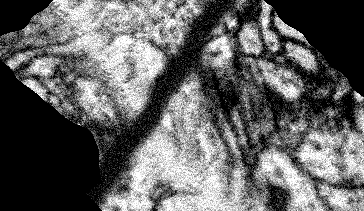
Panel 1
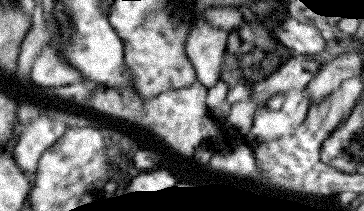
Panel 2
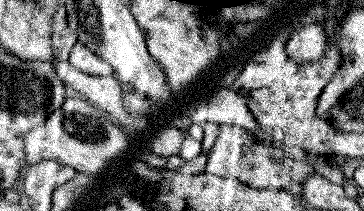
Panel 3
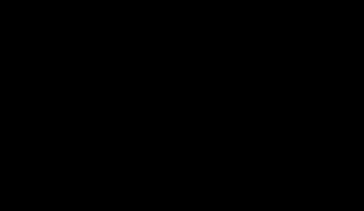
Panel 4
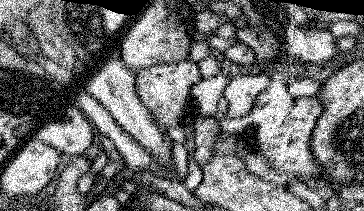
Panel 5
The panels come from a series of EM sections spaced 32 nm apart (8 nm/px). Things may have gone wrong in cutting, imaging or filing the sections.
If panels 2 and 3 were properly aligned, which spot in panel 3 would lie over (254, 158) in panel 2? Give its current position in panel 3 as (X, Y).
(244, 105)

